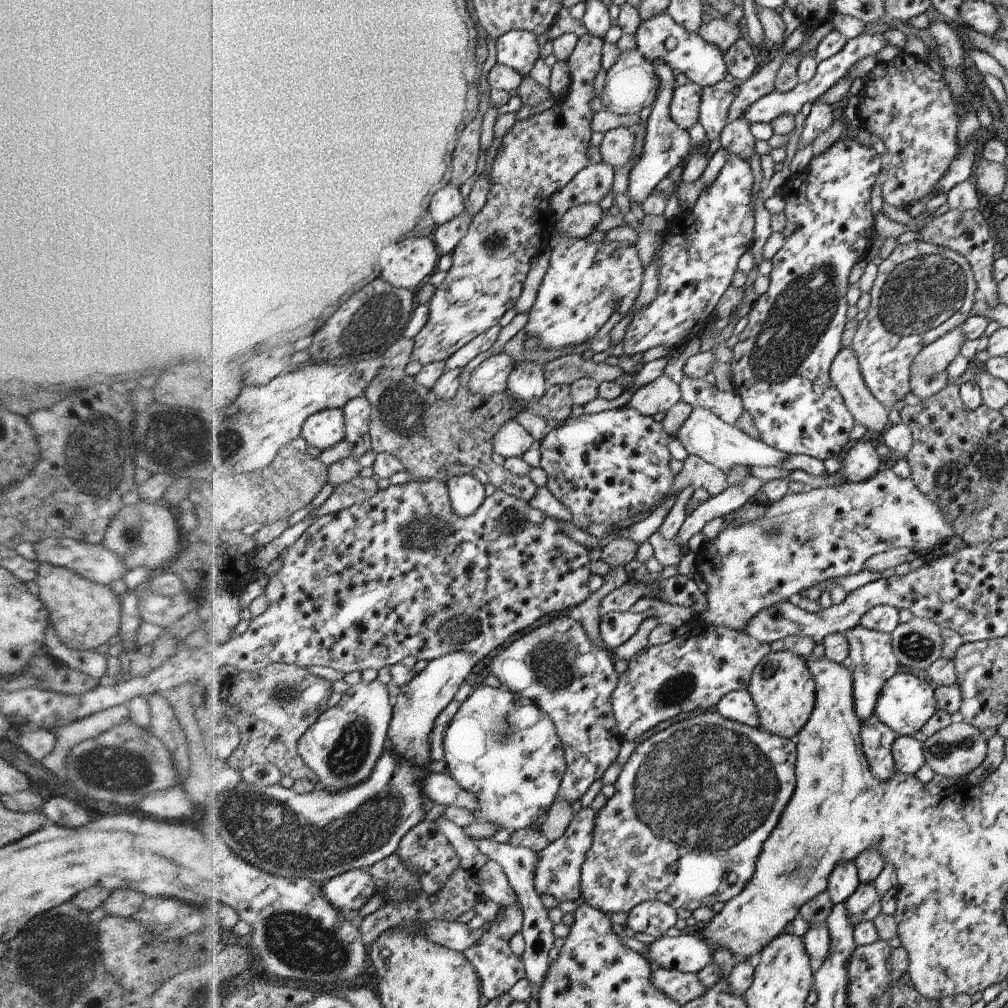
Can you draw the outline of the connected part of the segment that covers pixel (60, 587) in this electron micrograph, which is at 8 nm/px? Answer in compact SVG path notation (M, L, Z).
M46 563L38 568L35 581L39 586L37 597L49 609L60 642L70 650L82 652L96 649L118 633L121 625L121 596L114 594L109 585L86 580L73 570Z

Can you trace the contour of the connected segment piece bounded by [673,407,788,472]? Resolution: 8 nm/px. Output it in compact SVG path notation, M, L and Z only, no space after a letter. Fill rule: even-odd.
M700 407L692 409L692 414L678 428L673 438L680 441L690 455L699 456L724 472L738 465L780 467L788 456L785 452L768 446L762 439L755 440L737 427L726 424L714 412Z

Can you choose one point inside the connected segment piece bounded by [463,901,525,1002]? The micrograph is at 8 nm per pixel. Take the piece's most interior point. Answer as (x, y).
(500, 969)

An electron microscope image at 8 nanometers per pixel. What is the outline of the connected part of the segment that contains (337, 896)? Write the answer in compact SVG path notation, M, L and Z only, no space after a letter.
M367 869L352 870L324 886L324 896L345 916L351 911L361 910L377 891L376 879Z

